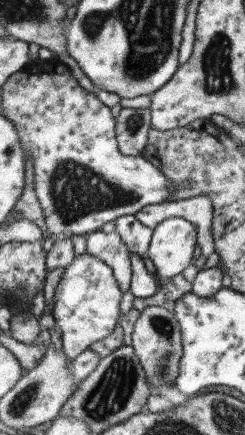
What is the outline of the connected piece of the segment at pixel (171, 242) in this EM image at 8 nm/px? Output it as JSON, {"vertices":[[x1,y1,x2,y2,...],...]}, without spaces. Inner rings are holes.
{"vertices":[[171,217,165,219,153,228,151,243,149,243,149,258,153,261,157,273,156,279,161,283,180,275,186,267,189,267,193,262,193,253,195,253,196,241,199,235,199,230,194,223,183,217]]}

